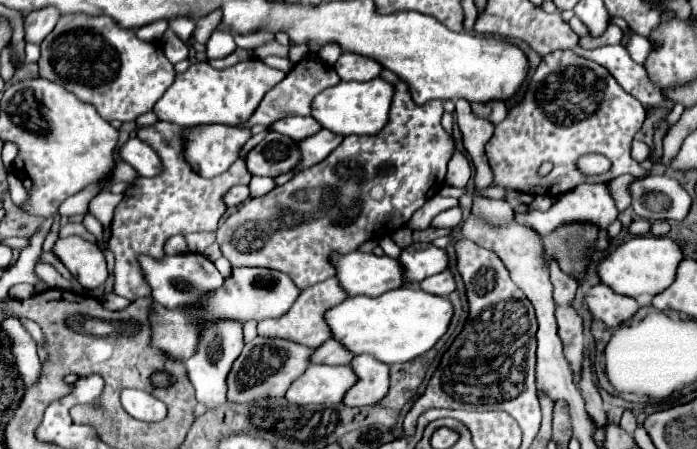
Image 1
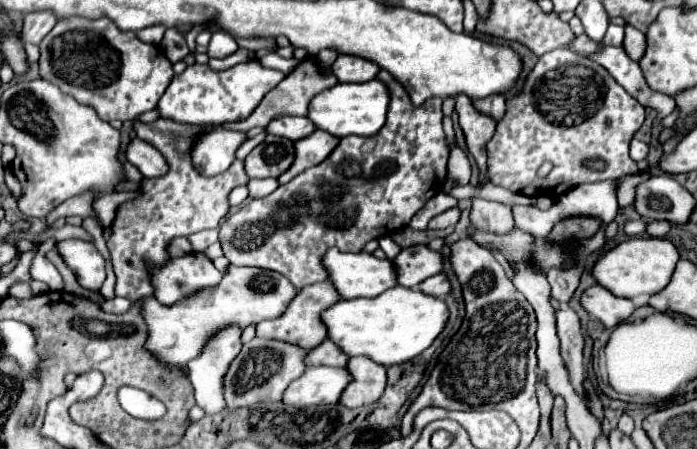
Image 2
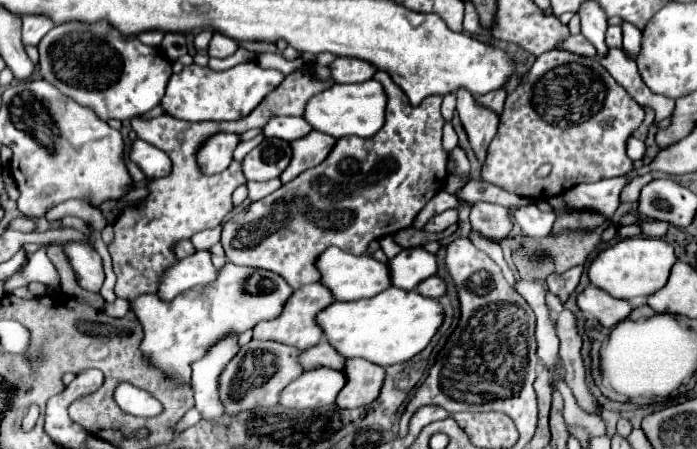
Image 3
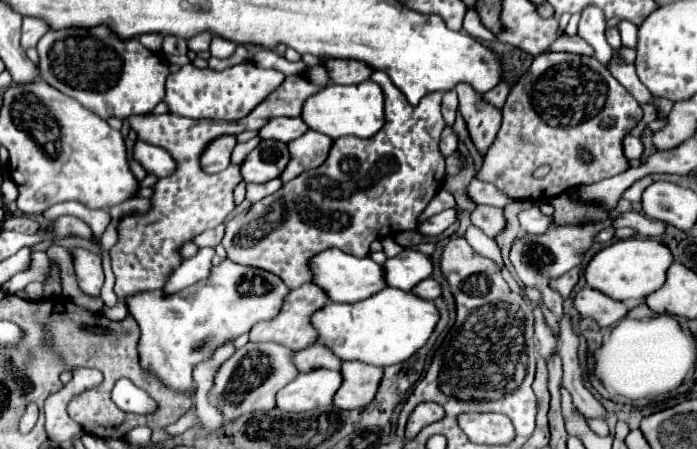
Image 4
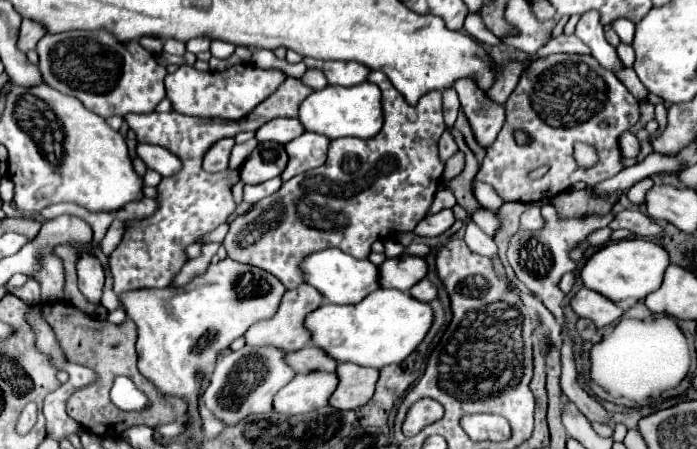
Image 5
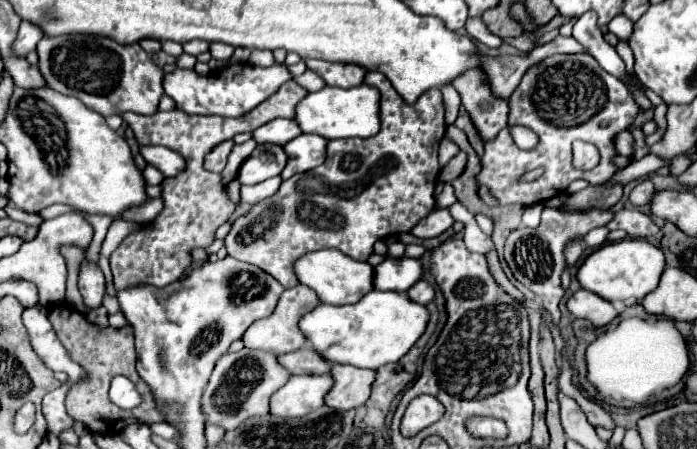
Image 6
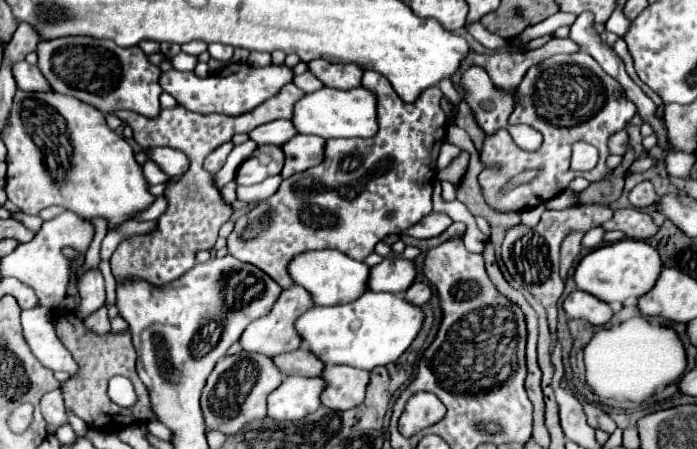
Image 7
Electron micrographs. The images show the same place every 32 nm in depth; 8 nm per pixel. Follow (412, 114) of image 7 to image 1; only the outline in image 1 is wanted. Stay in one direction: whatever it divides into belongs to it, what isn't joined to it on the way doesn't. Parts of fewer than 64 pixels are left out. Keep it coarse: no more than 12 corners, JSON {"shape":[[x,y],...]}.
{"shape":[[396,86],[376,136],[250,198],[216,232],[232,266],[298,288],[406,226],[444,186],[442,100]]}

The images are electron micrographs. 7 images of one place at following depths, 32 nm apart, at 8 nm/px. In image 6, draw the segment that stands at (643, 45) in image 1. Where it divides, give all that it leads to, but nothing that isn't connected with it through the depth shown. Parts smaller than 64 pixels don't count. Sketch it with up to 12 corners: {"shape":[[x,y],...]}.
{"shape":[[616,16],[608,24],[622,42],[632,34],[632,22],[624,16]]}

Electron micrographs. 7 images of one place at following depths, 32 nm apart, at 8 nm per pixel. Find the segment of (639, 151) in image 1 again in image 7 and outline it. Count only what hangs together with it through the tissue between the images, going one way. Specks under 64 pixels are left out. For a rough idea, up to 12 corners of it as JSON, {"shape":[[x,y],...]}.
{"shape":[[624,130],[616,132],[608,142],[614,156],[626,154],[630,138]]}

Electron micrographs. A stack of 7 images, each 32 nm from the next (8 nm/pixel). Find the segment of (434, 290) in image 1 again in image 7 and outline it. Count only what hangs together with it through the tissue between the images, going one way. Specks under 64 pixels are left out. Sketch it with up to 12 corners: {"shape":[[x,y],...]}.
{"shape":[[414,282],[404,298],[412,304],[426,304],[432,288],[426,282]]}

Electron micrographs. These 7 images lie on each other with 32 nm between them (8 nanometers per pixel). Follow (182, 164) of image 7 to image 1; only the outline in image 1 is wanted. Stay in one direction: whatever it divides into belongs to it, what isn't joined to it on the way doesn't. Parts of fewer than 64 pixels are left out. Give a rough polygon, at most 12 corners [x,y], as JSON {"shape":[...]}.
{"shape":[[138,138],[118,154],[140,176],[160,174],[158,154]]}

